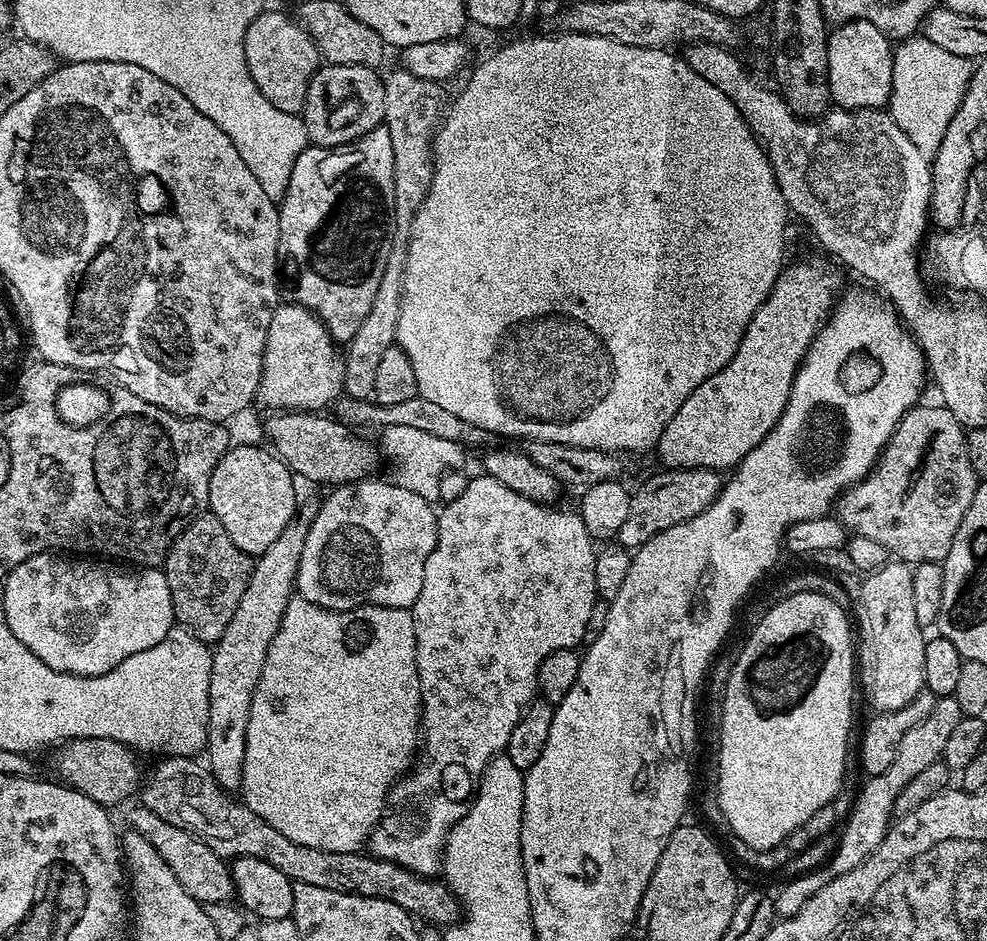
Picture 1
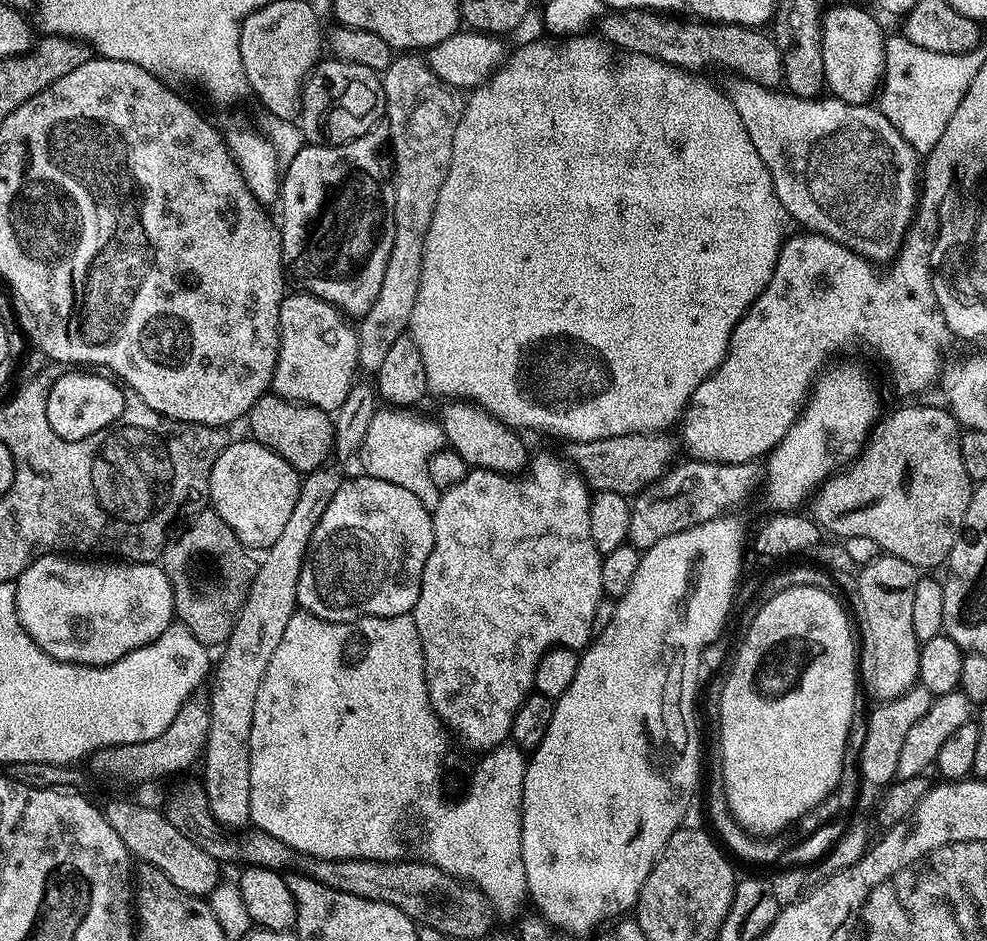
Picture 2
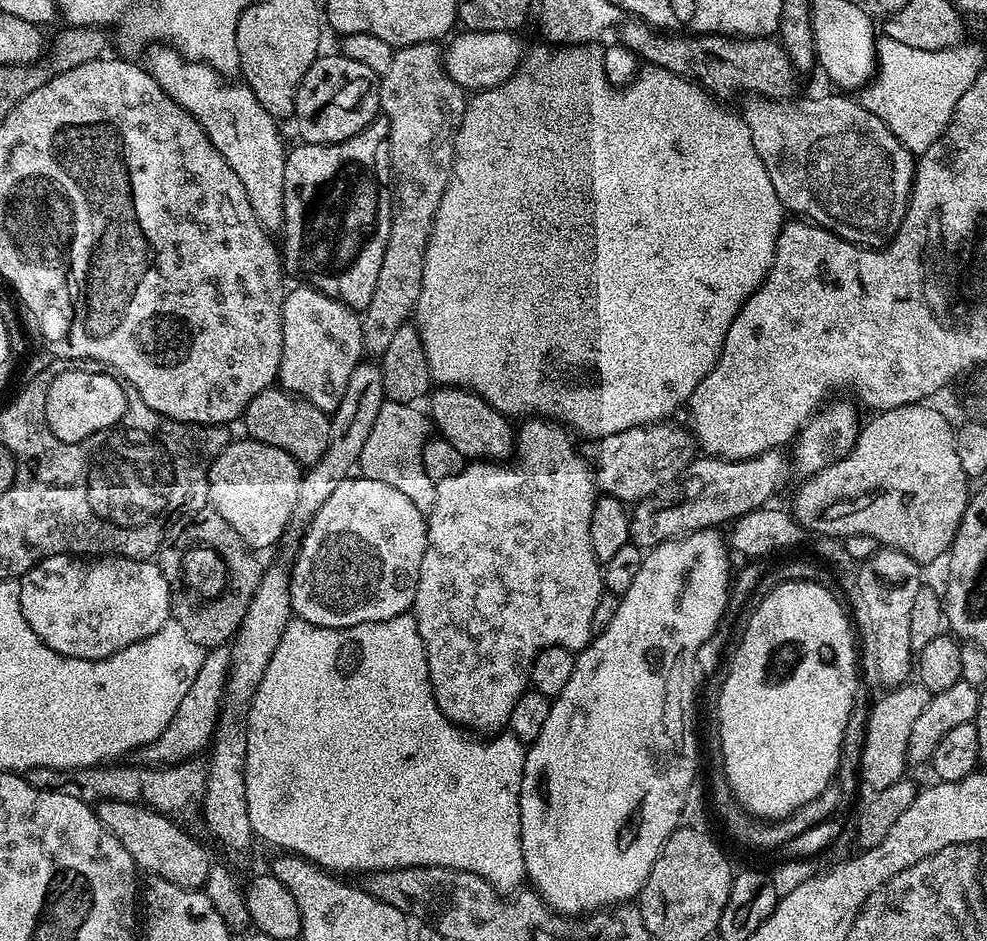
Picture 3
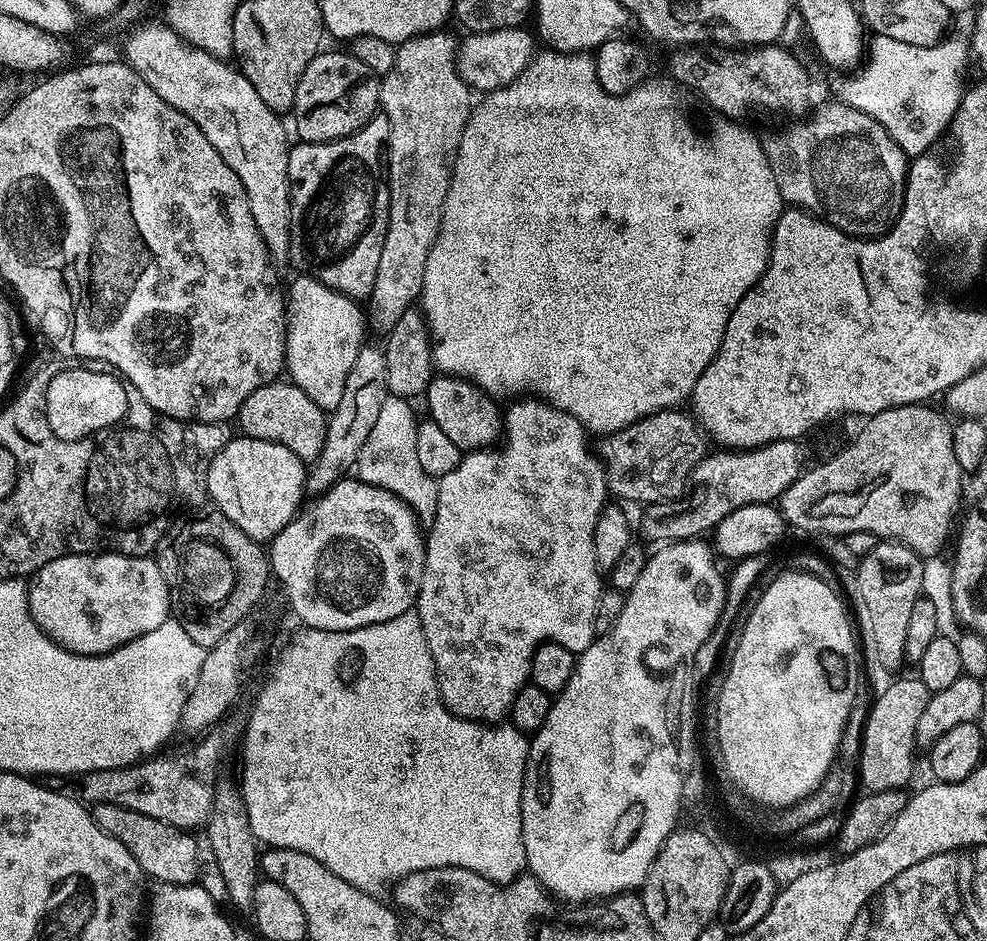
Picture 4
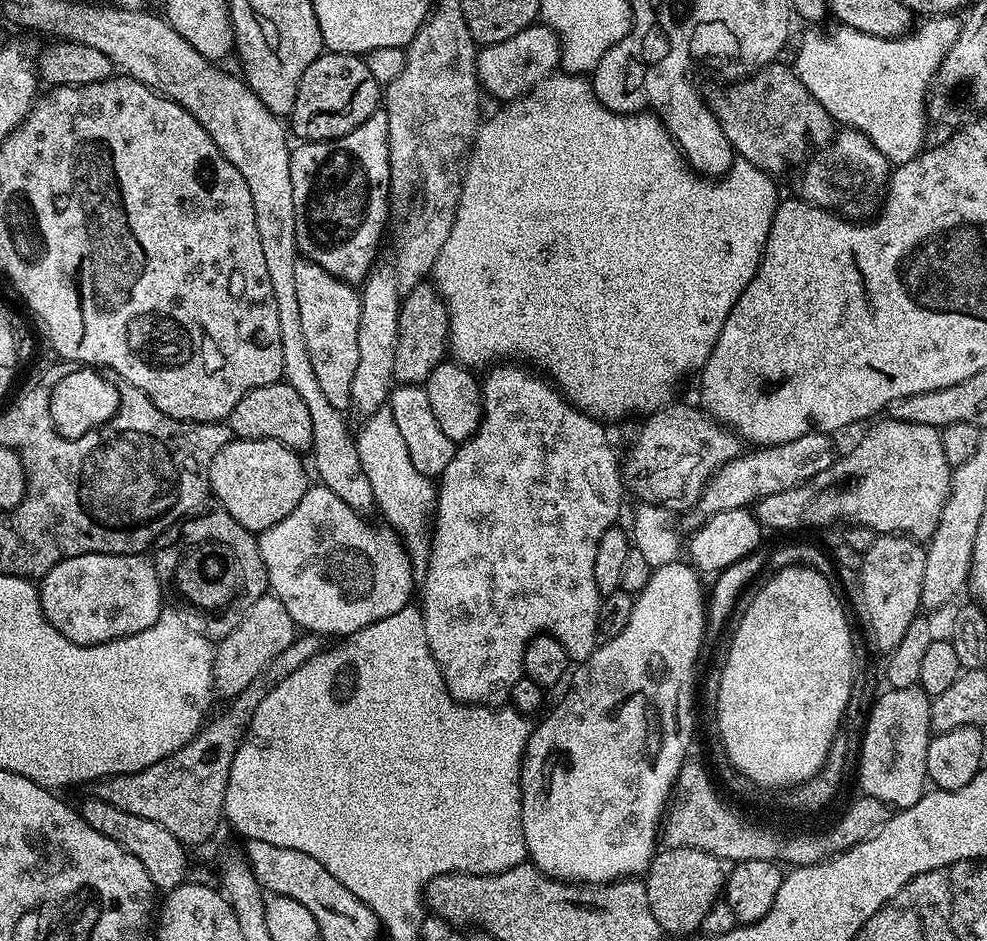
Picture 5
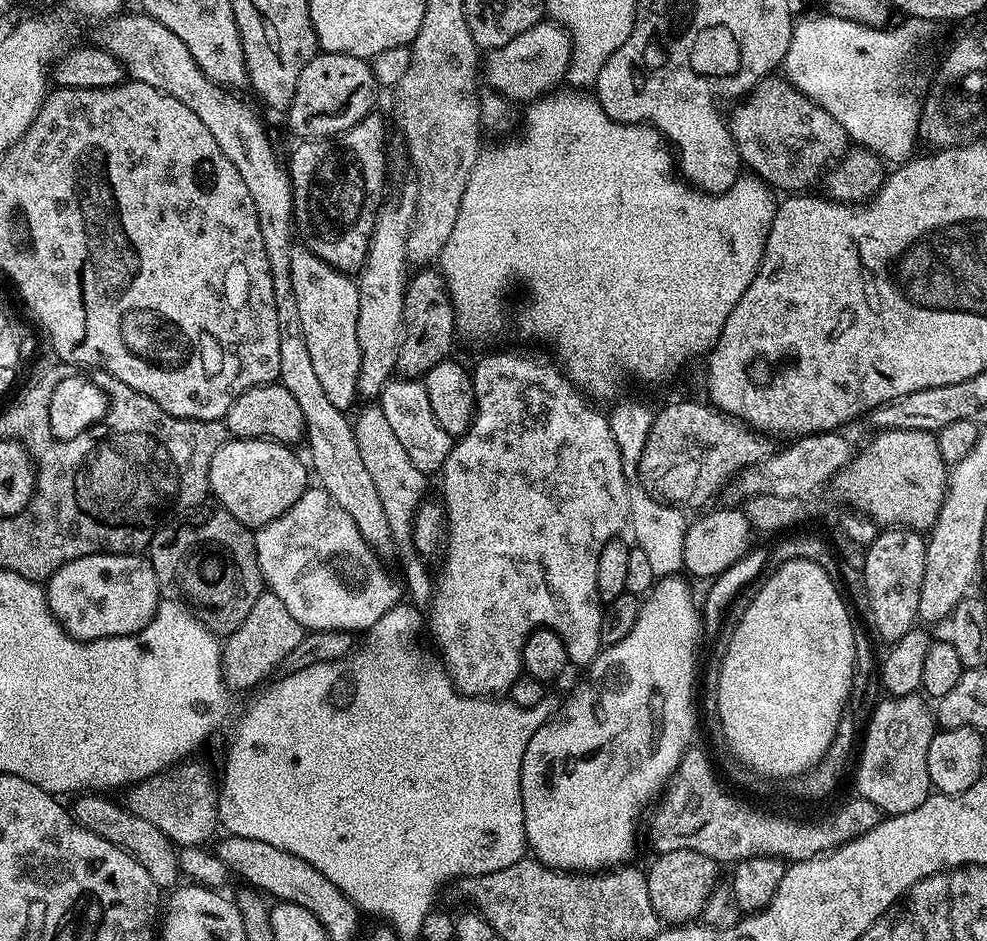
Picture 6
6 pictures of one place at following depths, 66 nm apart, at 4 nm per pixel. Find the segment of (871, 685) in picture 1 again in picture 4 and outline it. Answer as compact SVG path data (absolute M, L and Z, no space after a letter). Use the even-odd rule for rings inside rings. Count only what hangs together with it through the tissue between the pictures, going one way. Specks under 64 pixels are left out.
M894 540L878 542L870 554L860 557L858 594L854 597L855 603L860 605L856 612L854 608L854 620L858 625L858 644L863 659L876 668L896 668L905 663L906 629L914 602L922 596L924 564L916 551Z

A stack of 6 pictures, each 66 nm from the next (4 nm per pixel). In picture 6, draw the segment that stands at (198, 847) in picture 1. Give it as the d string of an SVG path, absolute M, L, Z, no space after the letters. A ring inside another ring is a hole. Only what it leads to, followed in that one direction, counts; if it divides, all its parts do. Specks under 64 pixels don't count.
M77 795L73 799L76 801L70 804L72 819L86 830L98 834L98 838L106 838L106 842L118 846L123 852L133 856L145 868L146 874L154 878L154 882L161 890L171 889L177 883L176 878L181 875L177 849L172 841L166 834L162 834L162 830L158 830L158 826L146 822L146 818L138 818L138 814L128 811L127 807L121 805L119 808L114 801L107 800L104 796L107 795Z

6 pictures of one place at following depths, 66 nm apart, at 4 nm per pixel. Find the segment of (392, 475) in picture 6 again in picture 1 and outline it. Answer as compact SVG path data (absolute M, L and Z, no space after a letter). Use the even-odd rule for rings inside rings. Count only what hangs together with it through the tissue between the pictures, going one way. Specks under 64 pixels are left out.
M388 426L381 431L381 434L381 453L383 455L385 453L392 461L396 462L395 483L404 489L412 490L419 497L426 498L431 504L440 500L438 491L442 474L449 471L461 471L465 467L465 451L454 441L444 440L439 436L407 426Z

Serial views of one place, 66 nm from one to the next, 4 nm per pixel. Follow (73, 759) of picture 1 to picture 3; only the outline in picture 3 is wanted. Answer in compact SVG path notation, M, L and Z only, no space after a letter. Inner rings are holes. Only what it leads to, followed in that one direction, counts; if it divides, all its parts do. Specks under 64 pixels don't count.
M227 647L211 649L205 655L198 676L184 701L178 706L173 720L162 730L156 740L136 749L135 759L144 766L163 766L178 764L182 760L191 760L201 755L200 751L209 747L216 730L216 721L220 719L220 710L224 690L228 687L228 667L232 664L232 653Z

